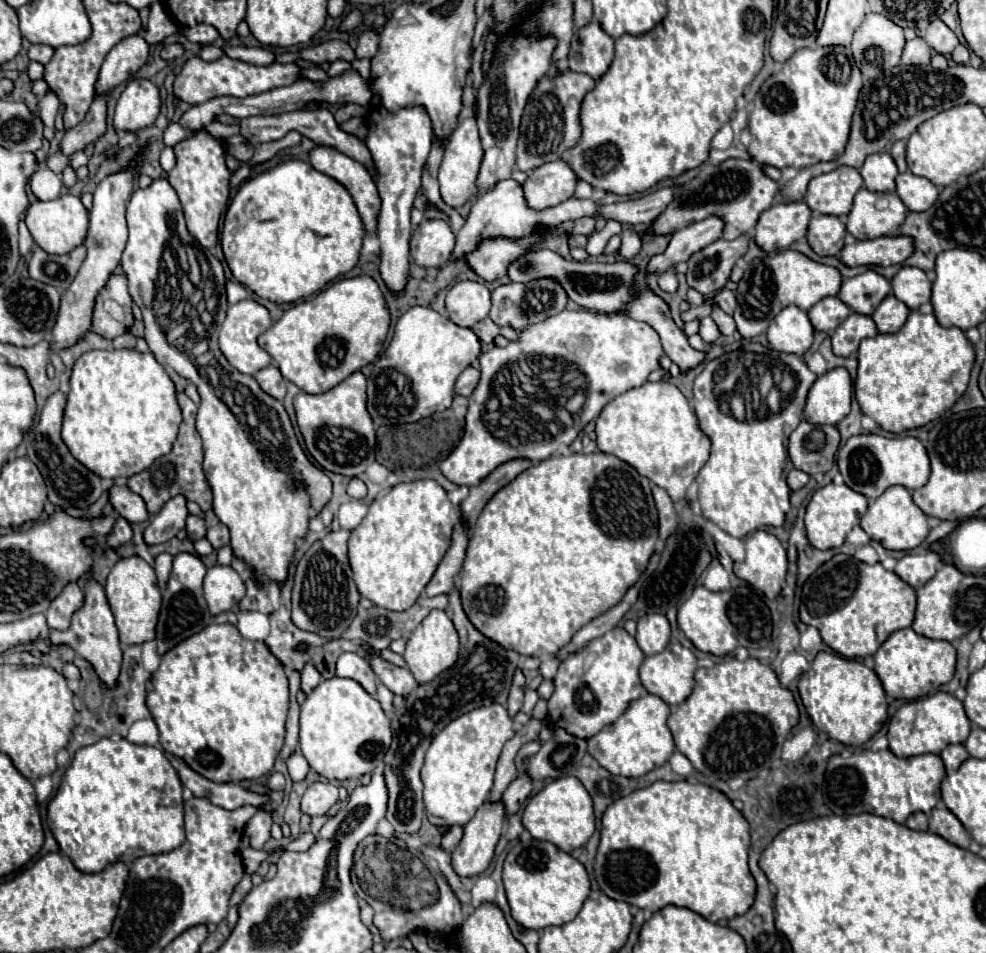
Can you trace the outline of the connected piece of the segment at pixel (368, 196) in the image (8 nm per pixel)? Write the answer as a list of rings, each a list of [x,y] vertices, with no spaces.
[[[315,147],[309,157],[317,171],[333,177],[351,193],[367,233],[375,233],[381,211],[381,197],[377,197],[377,185],[373,185],[373,177],[367,173],[367,169],[329,147]]]

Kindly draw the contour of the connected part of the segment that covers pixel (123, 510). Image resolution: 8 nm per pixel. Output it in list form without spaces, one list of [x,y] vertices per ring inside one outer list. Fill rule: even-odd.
[[[111,485],[109,487],[109,503],[129,523],[141,523],[141,521],[149,519],[143,499],[139,495],[135,495],[125,485]]]

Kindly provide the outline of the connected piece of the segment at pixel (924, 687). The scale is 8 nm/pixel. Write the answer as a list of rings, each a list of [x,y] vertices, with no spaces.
[[[911,627],[895,631],[873,655],[873,671],[883,683],[883,689],[893,699],[919,699],[935,693],[943,683],[949,683],[955,675],[955,649],[949,641],[935,641],[917,635]]]

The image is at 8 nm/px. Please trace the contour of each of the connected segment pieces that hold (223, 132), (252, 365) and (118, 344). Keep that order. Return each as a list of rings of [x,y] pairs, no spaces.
[[[213,121],[209,127],[205,127],[213,137],[217,139],[226,139],[233,135],[240,133],[240,128],[238,124],[224,124],[220,121]]]
[[[245,299],[245,301],[239,301],[235,305],[229,305],[227,309],[227,317],[221,325],[221,331],[219,331],[219,349],[221,353],[225,355],[225,359],[241,373],[245,375],[253,375],[257,373],[259,369],[267,367],[271,363],[271,357],[267,351],[263,351],[259,345],[257,345],[257,337],[261,333],[265,333],[267,329],[271,327],[271,317],[269,317],[269,311],[259,305],[257,301],[253,299]]]
[[[123,333],[117,339],[113,339],[115,349],[133,349],[135,343],[137,343],[137,337],[133,337],[131,333]]]

